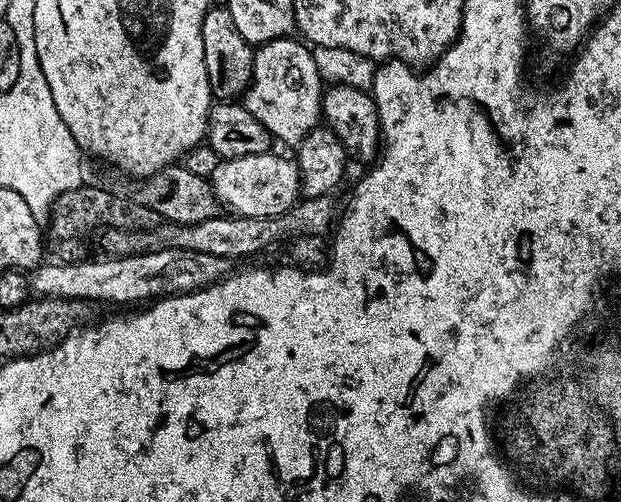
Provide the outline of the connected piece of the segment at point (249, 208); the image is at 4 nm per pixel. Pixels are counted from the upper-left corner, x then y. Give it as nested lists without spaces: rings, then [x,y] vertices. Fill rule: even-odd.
[[[268,150],[261,154],[253,154],[249,158],[233,158],[218,163],[216,172],[210,176],[209,188],[214,193],[220,205],[230,210],[236,217],[249,219],[279,216],[289,211],[301,196],[299,167],[294,159],[286,160],[283,156],[274,156],[274,151]]]

